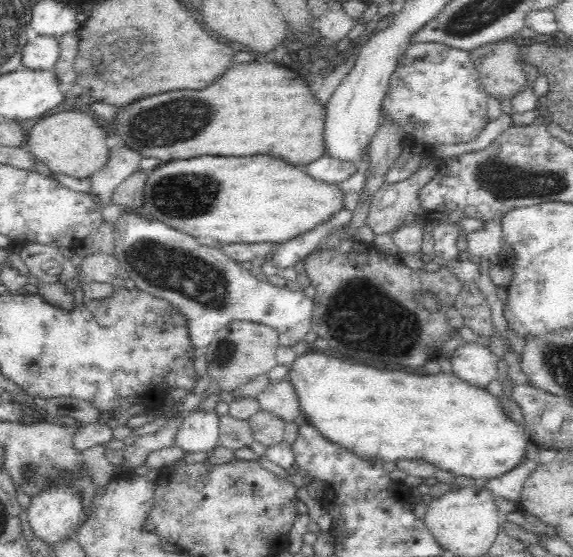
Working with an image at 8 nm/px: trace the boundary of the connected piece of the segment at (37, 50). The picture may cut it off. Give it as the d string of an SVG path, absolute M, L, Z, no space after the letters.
M32 28L26 30L26 37L22 66L32 70L52 71L60 55L59 38L38 34Z

